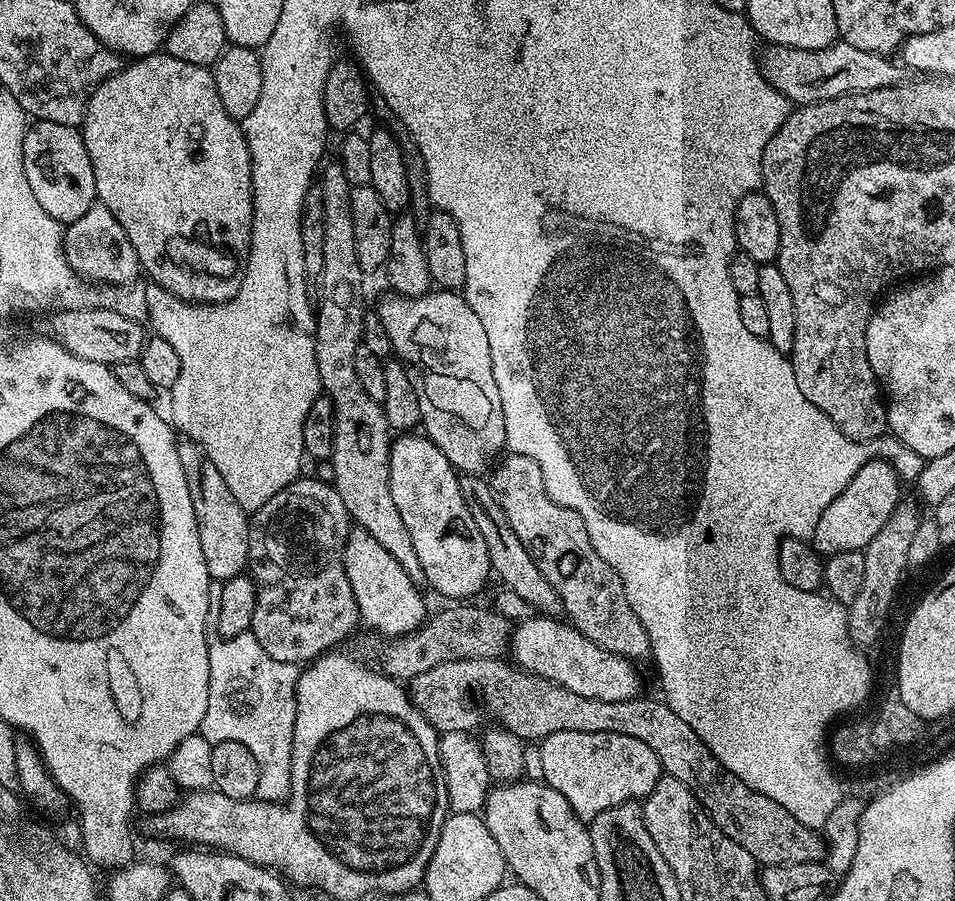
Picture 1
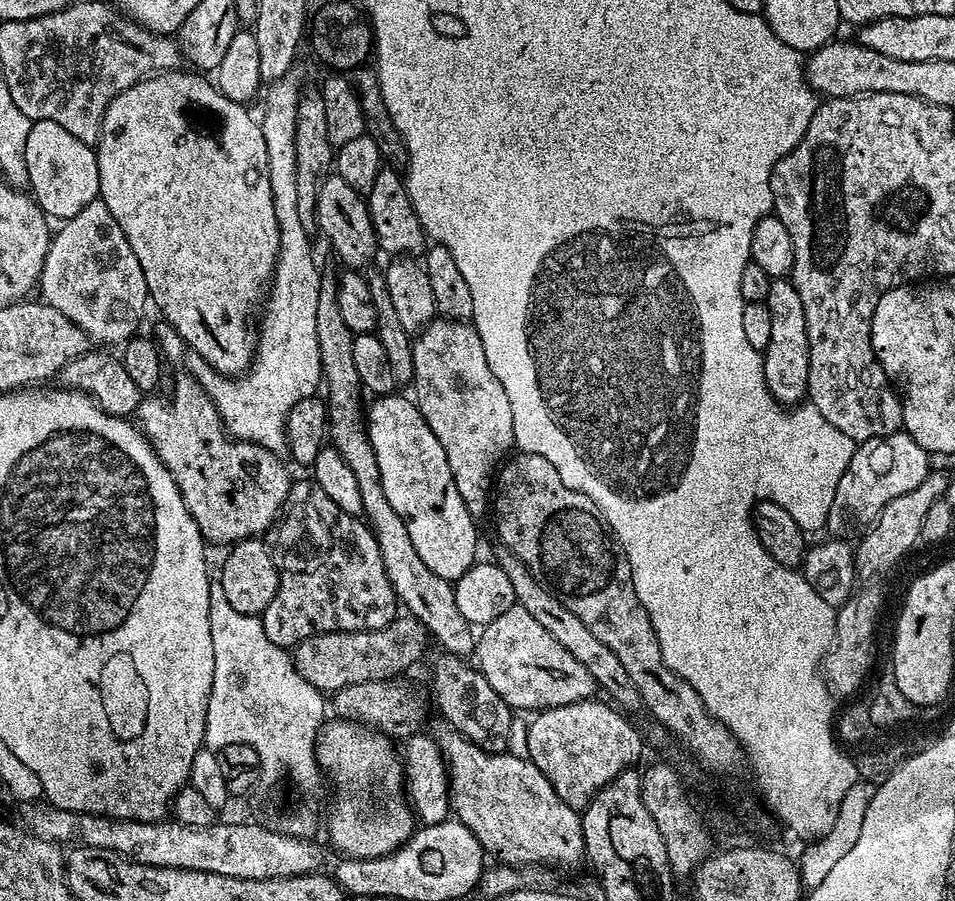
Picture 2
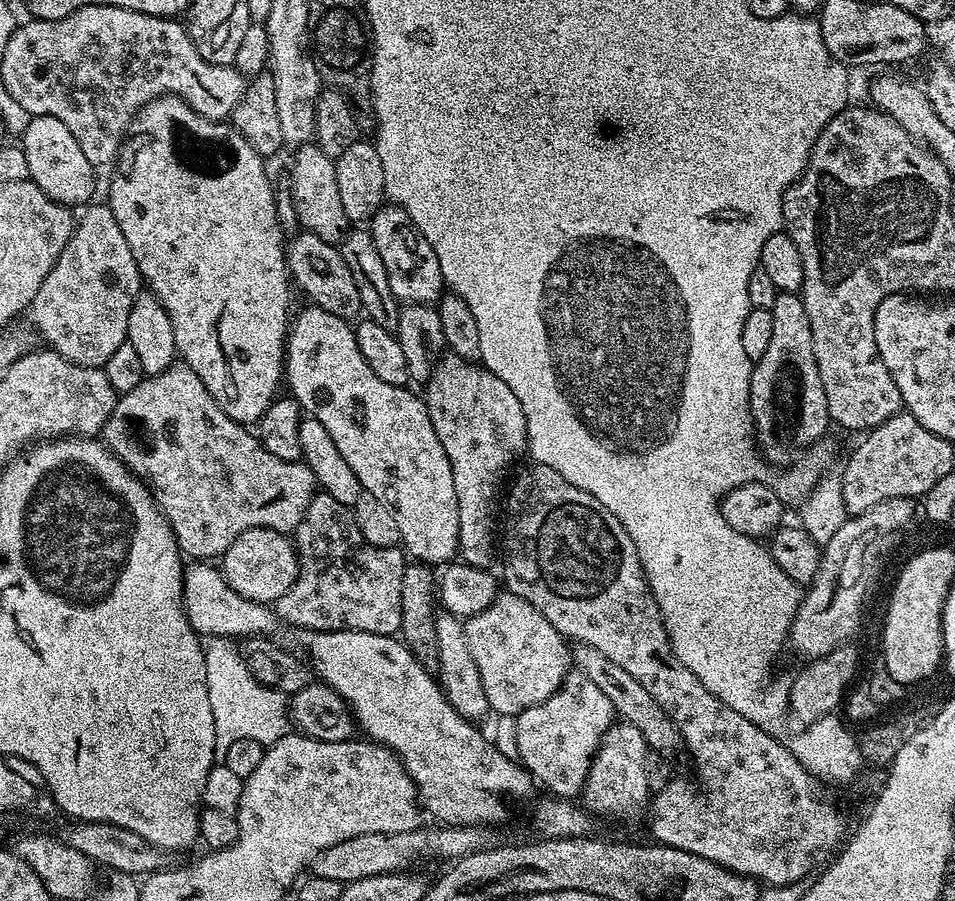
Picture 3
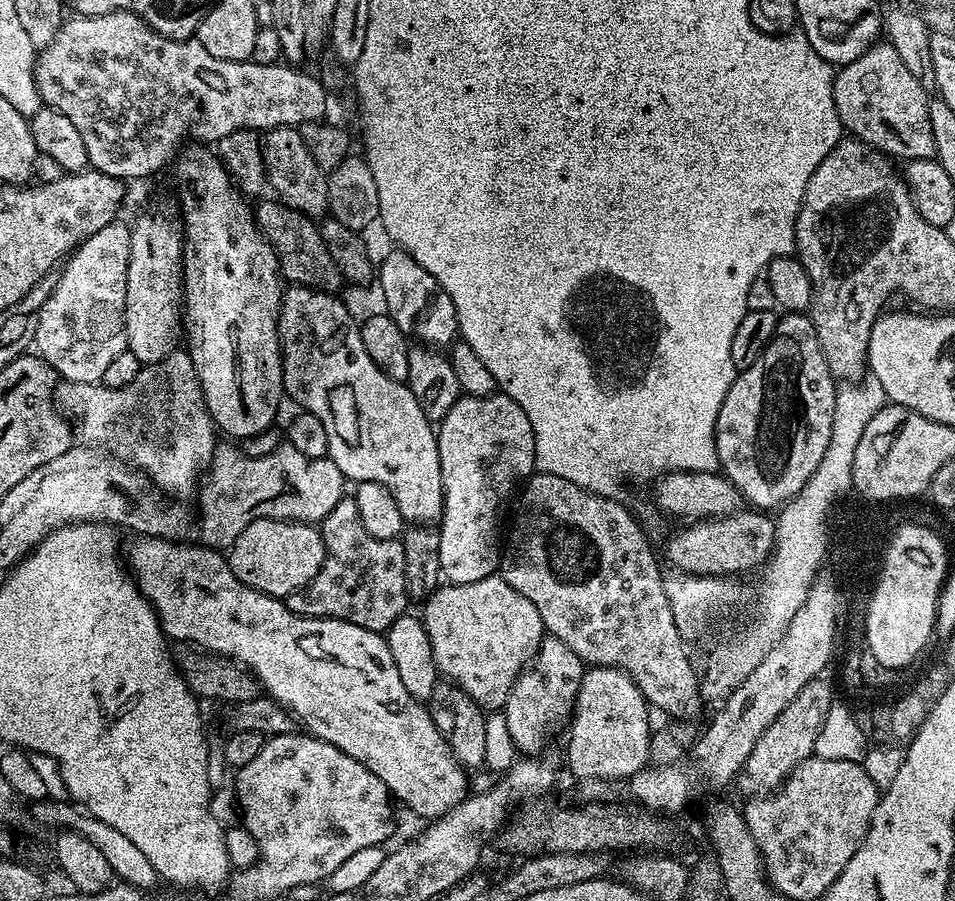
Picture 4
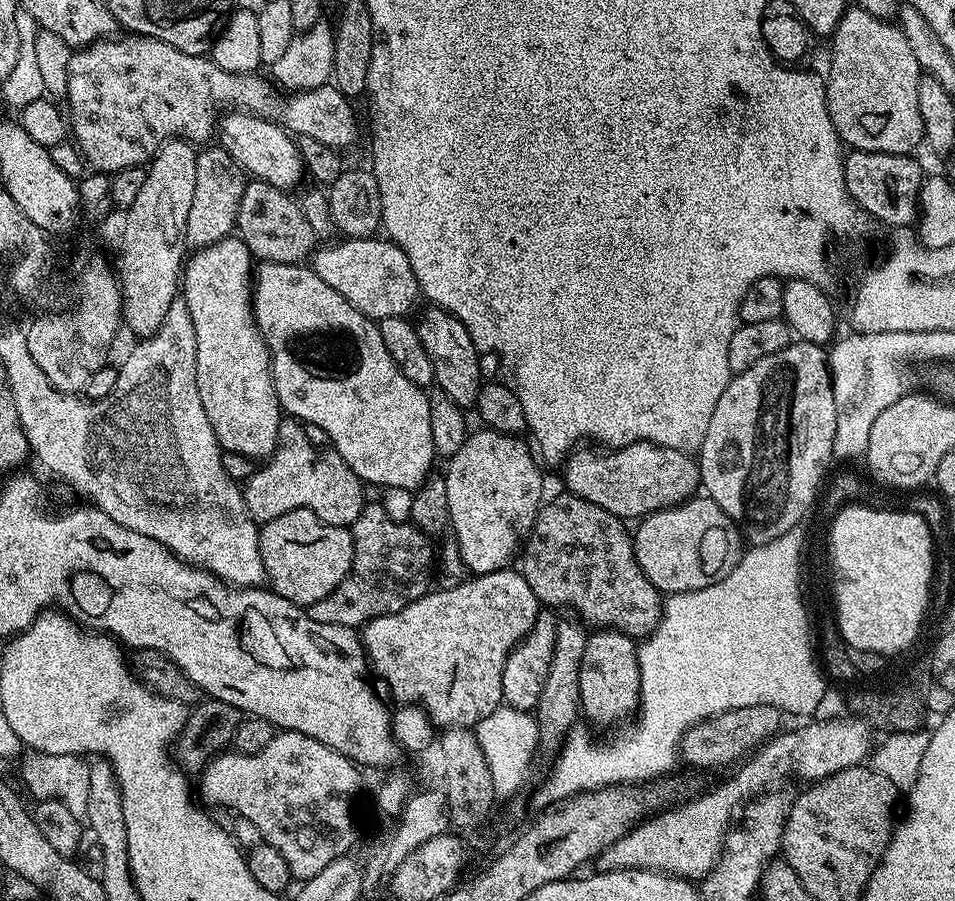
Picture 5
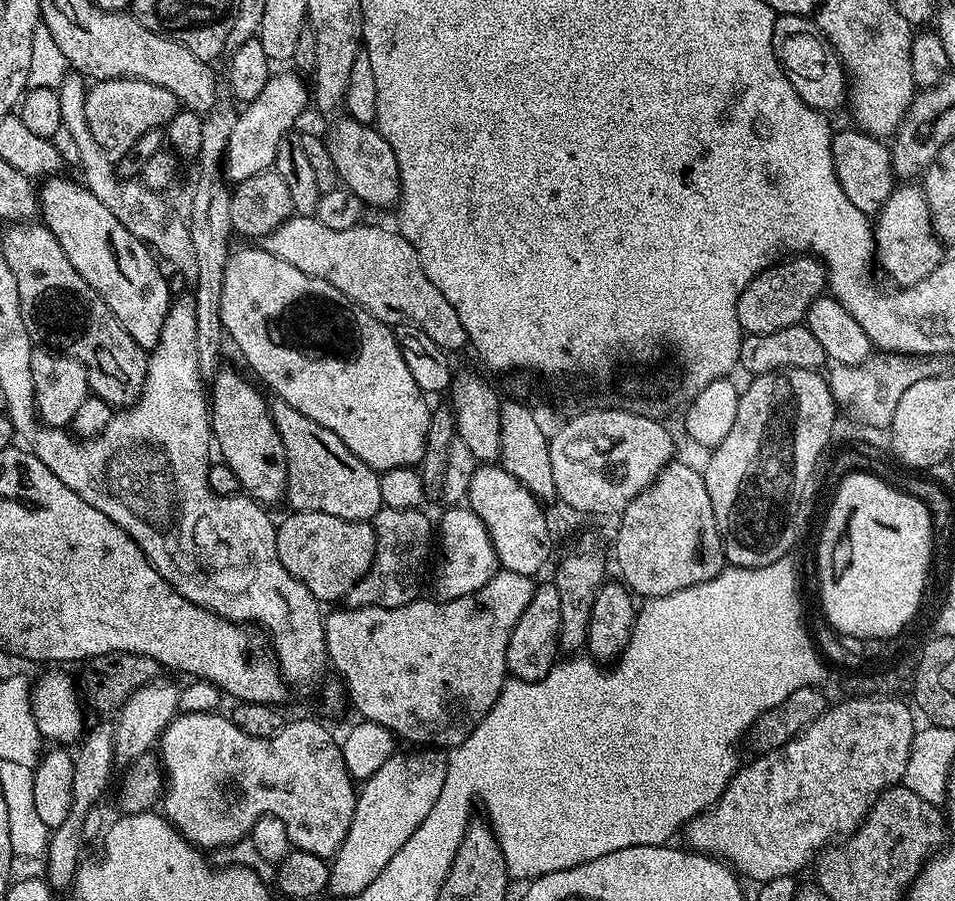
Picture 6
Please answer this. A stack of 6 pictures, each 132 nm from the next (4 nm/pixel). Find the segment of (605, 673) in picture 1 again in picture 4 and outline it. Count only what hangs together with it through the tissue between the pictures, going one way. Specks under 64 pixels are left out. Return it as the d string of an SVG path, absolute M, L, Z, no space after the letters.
M497 574L494 576L487 576L478 582L470 582L469 584L448 584L447 586L437 587L436 591L427 597L428 605L422 611L422 619L424 622L424 629L428 631L430 638L430 646L434 650L436 658L437 673L445 681L451 682L456 687L461 688L475 704L480 705L485 710L500 710L503 709L505 702L508 700L508 693L512 690L512 685L520 676L521 672L532 663L540 650L540 644L546 639L544 631L544 623L542 622L542 614L538 614L538 610L534 607L534 602L530 602L526 598L522 598L522 594L518 594L518 590L514 590L514 586L510 586L510 582L504 580L503 575Z

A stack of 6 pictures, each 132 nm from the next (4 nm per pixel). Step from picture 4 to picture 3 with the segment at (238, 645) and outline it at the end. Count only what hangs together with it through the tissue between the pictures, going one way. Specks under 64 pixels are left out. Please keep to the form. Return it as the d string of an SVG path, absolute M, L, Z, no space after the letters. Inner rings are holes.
M192 562L184 570L184 613L192 629L201 637L211 638L225 636L231 638L256 638L268 634L278 617L269 605L255 604L250 598L242 598L238 590L234 590L224 580L223 571L208 562ZM304 632L304 648L308 651L307 659L310 661L310 668L313 673L316 672L323 683L333 688L343 700L345 700L352 709L352 715L358 725L359 731L363 733L367 739L377 743L385 744L391 748L393 752L399 756L400 761L404 763L404 769L410 774L412 781L416 783L416 791L418 793L419 803L422 805L423 811L433 816L433 821L439 822L444 826L459 826L461 824L474 824L477 826L489 826L488 824L500 824L508 816L508 807L511 806L512 800L520 800L523 796L528 796L534 789L534 781L529 776L528 771L517 763L516 760L506 758L506 754L502 754L496 749L495 743L491 739L488 740L479 732L477 725L471 720L462 718L462 714L458 714L458 710L454 710L454 706L450 706L450 702L446 698L446 694L440 688L439 679L424 665L416 661L416 656L404 643L403 639L397 638L395 635L383 636L382 634L370 634L369 632Z

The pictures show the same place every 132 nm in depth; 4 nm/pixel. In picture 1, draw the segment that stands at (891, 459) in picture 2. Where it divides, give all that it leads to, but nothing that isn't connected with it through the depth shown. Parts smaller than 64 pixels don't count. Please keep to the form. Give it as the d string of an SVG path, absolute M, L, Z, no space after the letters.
M879 458L868 460L866 466L862 466L862 470L858 470L855 478L848 483L846 490L842 490L842 494L838 494L838 498L834 498L826 510L822 510L816 533L810 537L812 547L825 558L863 550L870 538L874 538L874 534L886 526L886 518L890 518L890 514L894 514L899 506L902 499L900 487L902 481L893 464Z

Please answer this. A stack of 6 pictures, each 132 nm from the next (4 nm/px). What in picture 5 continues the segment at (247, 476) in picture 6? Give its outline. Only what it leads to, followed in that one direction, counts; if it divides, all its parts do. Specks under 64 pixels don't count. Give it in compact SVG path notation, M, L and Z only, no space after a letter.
M225 238L193 251L183 265L182 299L186 306L190 306L190 318L194 318L198 342L196 381L198 394L202 398L202 410L206 410L206 418L210 418L210 426L224 452L237 452L260 462L276 449L282 409L272 381L272 358L268 355L268 347L264 344L264 337L256 325L256 316L252 313L253 291L254 257L239 238Z

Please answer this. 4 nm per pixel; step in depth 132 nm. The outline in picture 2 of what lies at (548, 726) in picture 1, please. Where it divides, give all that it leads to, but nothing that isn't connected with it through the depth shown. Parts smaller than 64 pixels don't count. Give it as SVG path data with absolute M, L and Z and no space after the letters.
M393 678L348 684L331 693L331 711L336 711L333 713L341 720L354 720L358 724L366 724L393 738L417 735L424 724L424 696L420 692L411 692L402 681L403 679Z

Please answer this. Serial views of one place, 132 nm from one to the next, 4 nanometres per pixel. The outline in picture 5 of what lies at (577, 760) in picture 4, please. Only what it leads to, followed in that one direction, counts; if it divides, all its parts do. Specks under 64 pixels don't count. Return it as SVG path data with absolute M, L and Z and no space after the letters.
M613 628L593 631L586 642L586 650L582 650L578 690L578 708L583 719L585 716L596 724L612 724L611 726L627 721L640 707L640 654L637 641Z

